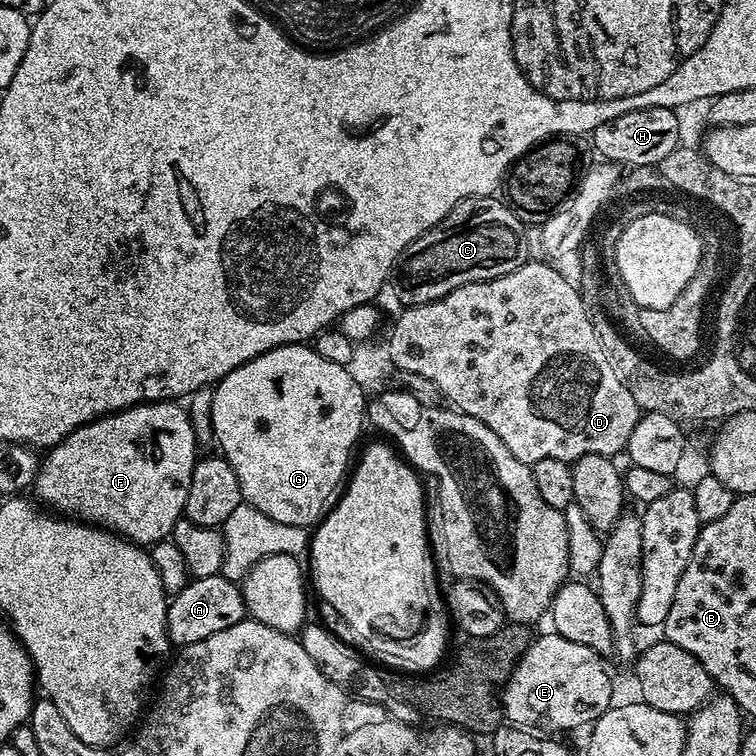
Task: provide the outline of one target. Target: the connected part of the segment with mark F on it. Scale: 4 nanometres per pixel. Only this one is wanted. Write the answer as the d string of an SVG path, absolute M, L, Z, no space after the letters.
M157 400L136 404L132 408L123 408L120 412L112 412L108 416L99 416L97 420L84 424L78 430L74 430L66 436L62 442L58 442L53 448L47 449L46 455L40 461L40 469L36 475L34 493L36 492L37 497L35 496L35 499L41 505L49 504L56 512L64 512L60 514L71 514L81 522L95 524L98 528L107 528L108 531L116 533L117 536L123 536L125 540L131 543L151 546L162 539L171 537L172 528L183 517L186 494L190 494L190 478L198 459L196 448L198 449L198 441L194 434L194 426L190 422L187 407L183 403Z

